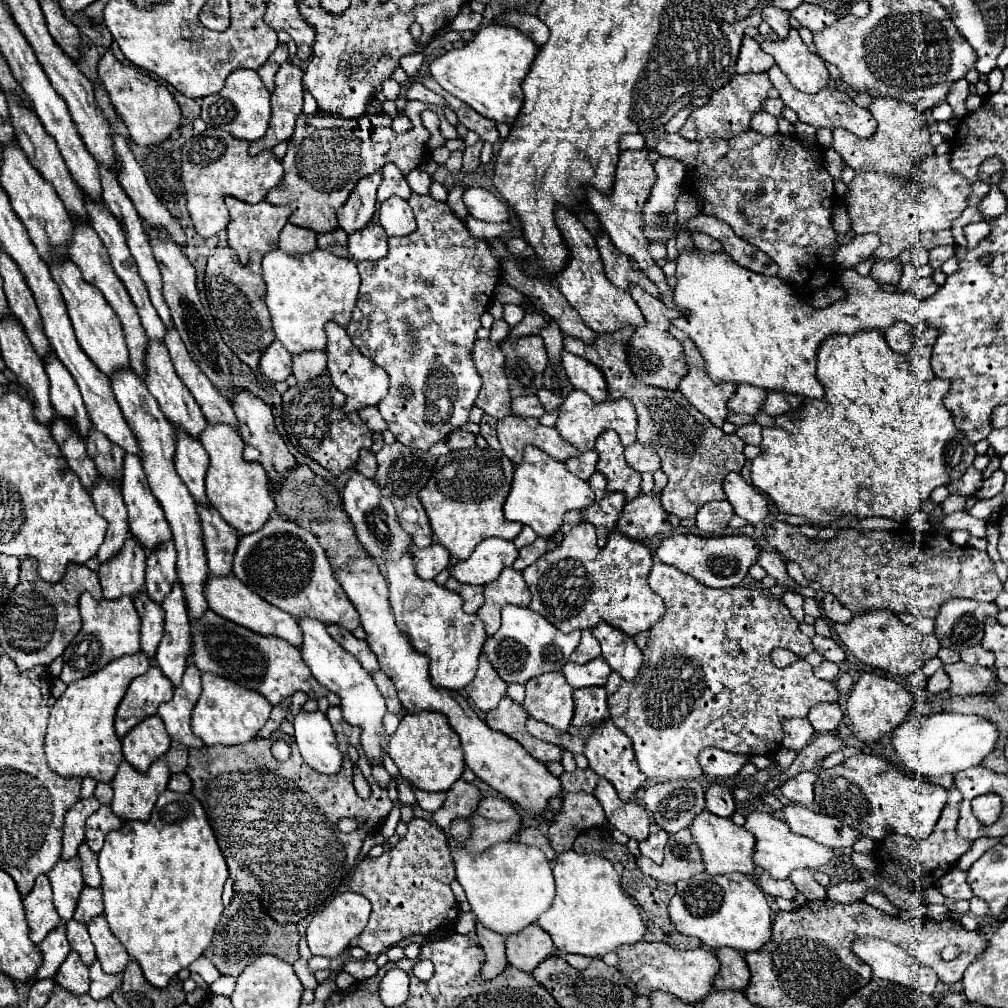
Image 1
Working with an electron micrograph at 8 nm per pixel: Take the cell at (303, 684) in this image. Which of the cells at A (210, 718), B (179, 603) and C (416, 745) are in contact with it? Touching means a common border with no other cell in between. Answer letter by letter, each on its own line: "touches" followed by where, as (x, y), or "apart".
A: touches (240, 685)
B: touches (191, 640)
C: apart

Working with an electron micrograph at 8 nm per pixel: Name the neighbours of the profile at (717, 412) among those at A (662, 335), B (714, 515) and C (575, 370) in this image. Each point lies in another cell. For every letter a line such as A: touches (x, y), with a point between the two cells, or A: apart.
A: touches (683, 353)
B: apart
C: apart

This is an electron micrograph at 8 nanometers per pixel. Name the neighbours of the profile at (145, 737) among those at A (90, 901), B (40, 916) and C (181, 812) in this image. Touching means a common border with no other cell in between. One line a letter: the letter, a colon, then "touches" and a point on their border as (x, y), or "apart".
A: apart
B: apart
C: apart

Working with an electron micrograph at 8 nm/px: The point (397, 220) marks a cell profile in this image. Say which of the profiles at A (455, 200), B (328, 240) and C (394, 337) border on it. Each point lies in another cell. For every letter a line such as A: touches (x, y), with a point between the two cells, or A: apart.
A: apart
B: apart
C: touches (415, 223)

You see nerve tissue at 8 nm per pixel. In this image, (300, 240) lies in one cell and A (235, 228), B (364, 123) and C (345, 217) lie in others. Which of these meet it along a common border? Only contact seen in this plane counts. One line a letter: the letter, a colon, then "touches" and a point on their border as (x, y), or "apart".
A: touches (279, 234)
B: touches (303, 227)
C: apart

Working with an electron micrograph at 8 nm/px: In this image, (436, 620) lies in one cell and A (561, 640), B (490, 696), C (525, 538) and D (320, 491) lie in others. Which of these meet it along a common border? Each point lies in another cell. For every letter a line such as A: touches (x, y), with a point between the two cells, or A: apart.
A: touches (484, 644)
B: touches (474, 674)
C: apart
D: touches (412, 645)

